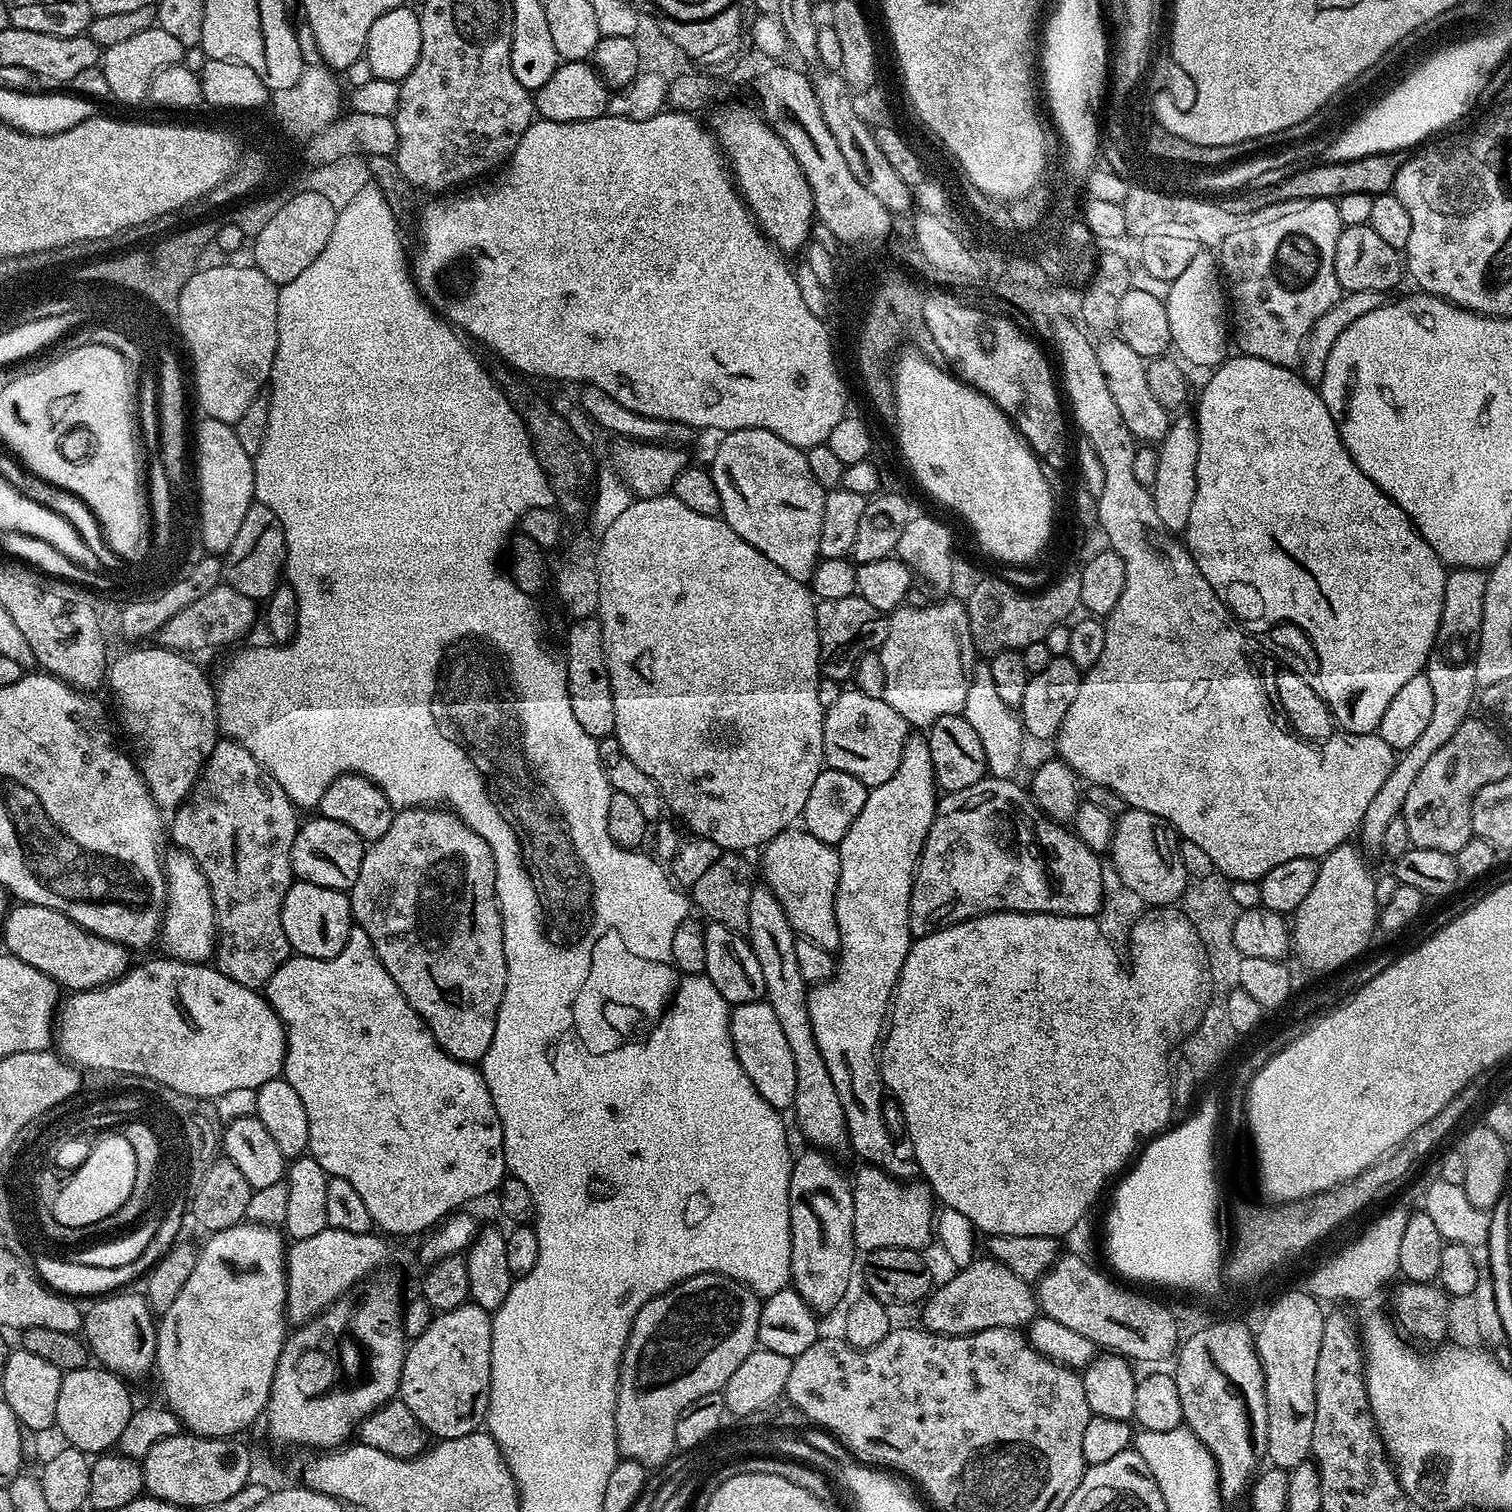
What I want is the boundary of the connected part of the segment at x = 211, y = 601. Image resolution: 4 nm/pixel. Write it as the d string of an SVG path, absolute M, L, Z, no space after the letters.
M221 582L210 590L210 594L202 594L198 602L190 602L174 618L170 618L160 627L154 636L155 643L161 648L169 648L171 652L196 654L207 648L220 648L223 644L232 644L240 640L252 627L258 624L257 601L246 598L246 594L238 594L229 584Z

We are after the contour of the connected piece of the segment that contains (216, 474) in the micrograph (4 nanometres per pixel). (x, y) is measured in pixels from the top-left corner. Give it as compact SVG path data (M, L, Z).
M201 419L196 428L196 456L194 462L200 467L201 488L204 495L204 544L208 554L223 554L242 527L246 510L254 503L256 469L253 457L242 450L233 425L217 420Z

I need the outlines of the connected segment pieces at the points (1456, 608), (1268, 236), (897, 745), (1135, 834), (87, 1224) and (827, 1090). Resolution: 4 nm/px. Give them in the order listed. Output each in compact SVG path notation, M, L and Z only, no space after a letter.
M1452 568L1446 578L1446 590L1442 598L1442 618L1438 626L1438 634L1434 646L1428 655L1426 675L1434 690L1434 710L1426 730L1414 746L1403 749L1396 756L1396 765L1392 767L1386 782L1374 799L1366 806L1366 812L1358 829L1361 847L1369 853L1379 853L1384 847L1386 826L1390 826L1390 818L1398 818L1404 811L1406 794L1410 794L1410 786L1414 786L1414 778L1418 778L1418 770L1430 762L1430 754L1442 750L1450 738L1458 732L1458 726L1466 722L1472 715L1472 703L1478 700L1476 683L1476 655L1478 642L1482 634L1482 602L1486 598L1487 575L1479 568Z
M1291 200L1288 204L1276 204L1272 208L1264 208L1255 213L1251 217L1250 223L1246 226L1246 230L1238 230L1235 234L1230 234L1230 238L1226 238L1226 242L1220 245L1218 263L1222 269L1223 279L1230 289L1230 304L1234 309L1234 344L1235 347L1236 344L1240 347L1237 349L1243 355L1262 358L1266 362L1274 362L1283 368L1295 369L1299 365L1302 359L1304 337L1308 335L1308 332L1314 326L1314 322L1318 322L1318 318L1322 318L1322 314L1326 314L1326 310L1330 310L1334 306L1334 302L1338 302L1342 295L1338 274L1334 274L1334 246L1338 246L1341 227L1336 201Z
M855 690L841 691L838 702L830 706L824 713L824 762L834 770L842 770L842 774L854 774L858 782L868 789L882 786L882 782L890 782L894 778L894 770L902 762L902 750L910 735L910 726L894 706L890 706L882 698L870 698L870 694L862 694Z
M1125 810L1115 817L1111 856L1110 864L1116 868L1118 877L1144 900L1145 905L1175 905L1190 883L1186 866L1182 866L1180 840L1175 830L1146 810Z
M104 1134L101 1140L92 1144L89 1158L71 1173L68 1181L60 1188L60 1193L50 1200L55 1223L61 1229L91 1229L120 1208L125 1207L134 1190L135 1166L134 1150L122 1134Z
M766 886L753 887L746 914L750 917L746 939L754 950L754 958L758 958L758 967L766 982L766 1003L774 1010L774 1015L782 1026L782 1035L790 1046L790 1054L794 1054L796 1093L791 1111L796 1112L796 1124L800 1127L801 1134L812 1143L809 1145L813 1149L825 1154L837 1154L836 1152L849 1147L848 1127L838 1090L834 1090L830 1070L826 1070L826 1062L814 1038L808 1009L810 985L802 978L802 969L798 967L798 957L794 950L798 937L786 918L786 910L782 910L782 902L778 902L778 898L774 898Z

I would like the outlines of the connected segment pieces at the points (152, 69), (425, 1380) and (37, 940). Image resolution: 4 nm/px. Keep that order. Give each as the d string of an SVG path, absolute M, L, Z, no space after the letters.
M155 26L142 30L142 34L133 34L118 42L118 46L110 46L102 52L102 71L106 78L108 96L121 100L124 104L140 104L148 100L150 82L158 70L166 66L174 66L185 59L186 49L166 30Z
M469 1302L449 1312L436 1314L430 1326L426 1327L426 1332L407 1345L398 1396L408 1407L410 1414L418 1418L424 1431L437 1441L462 1438L477 1431L485 1423L485 1413L476 1412L476 1408L485 1407L491 1381L492 1316L486 1310L482 1310L482 1306Z
M17 903L9 907L2 928L4 944L8 947L5 948L7 955L22 958L22 962L34 966L34 970L42 970L42 974L46 974L64 990L85 992L91 988L102 988L119 980L130 967L130 952L123 944L90 934L66 918L66 914L50 910L50 906Z

